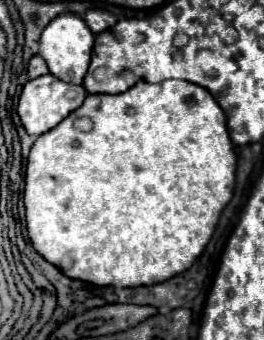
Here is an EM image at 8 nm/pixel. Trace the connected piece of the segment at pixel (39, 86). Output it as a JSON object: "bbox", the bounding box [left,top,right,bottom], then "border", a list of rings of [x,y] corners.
{"bbox":[18,55,86,135],"border":[[[34,55],[28,63],[28,81],[20,93],[20,101],[18,101],[18,117],[24,125],[24,129],[28,131],[28,135],[42,135],[50,129],[54,129],[68,113],[72,113],[76,107],[82,105],[84,97],[86,97],[86,89],[82,85],[70,85],[70,83],[64,83],[60,79],[56,79],[54,75],[46,75],[48,73],[48,67],[46,67],[46,61],[40,57],[40,55]]]}

